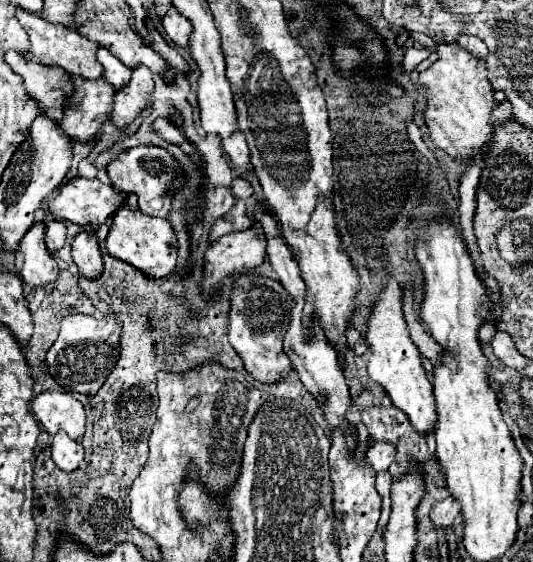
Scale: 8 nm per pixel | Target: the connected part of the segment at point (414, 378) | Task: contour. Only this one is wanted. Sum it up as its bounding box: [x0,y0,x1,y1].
[366,276,436,436]

